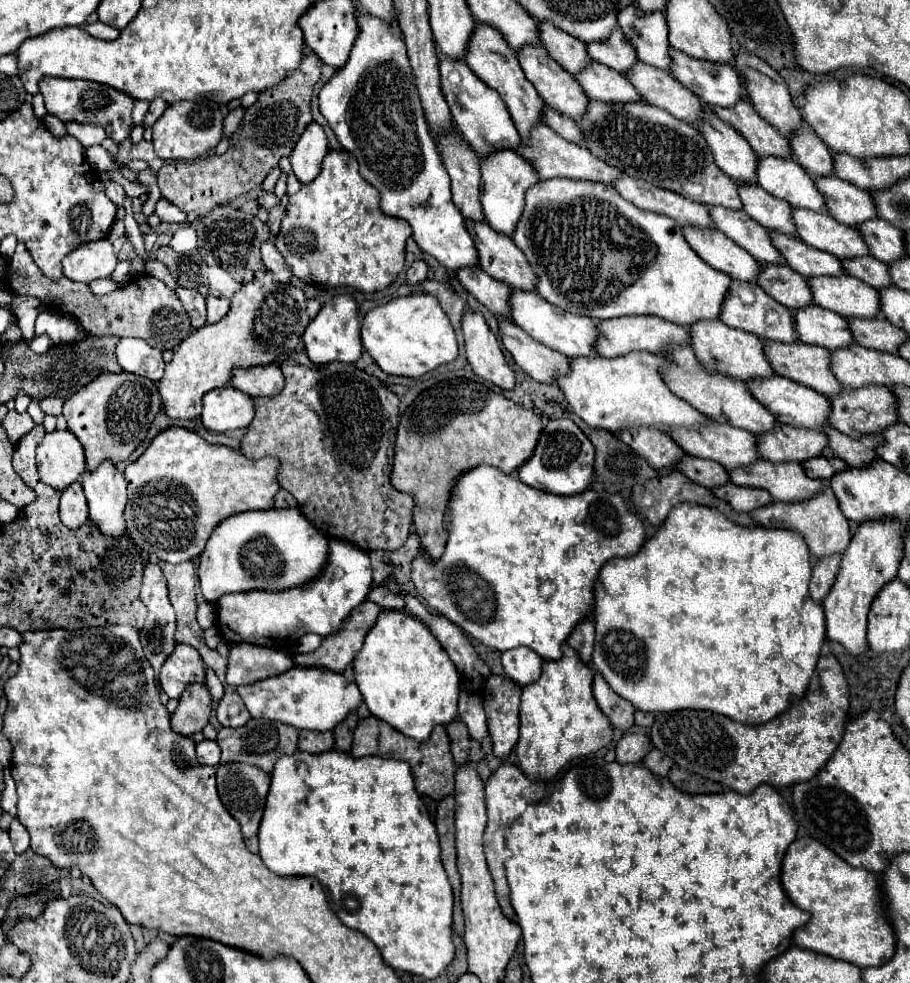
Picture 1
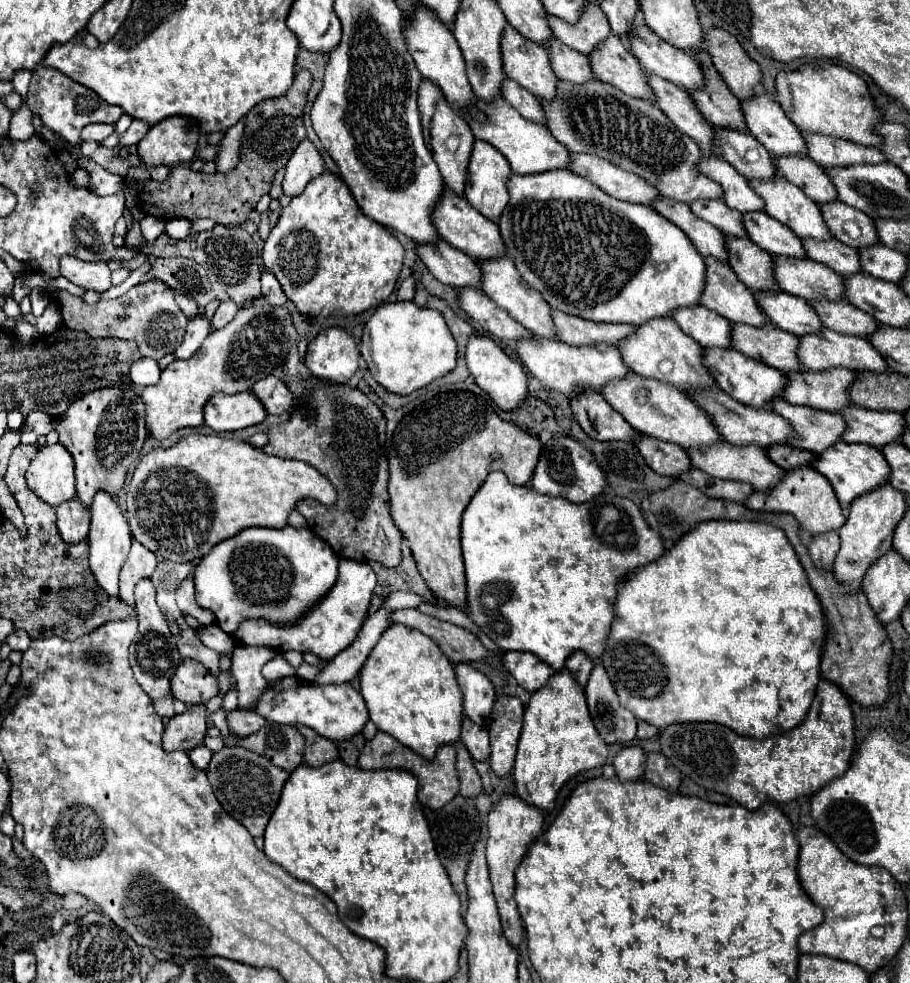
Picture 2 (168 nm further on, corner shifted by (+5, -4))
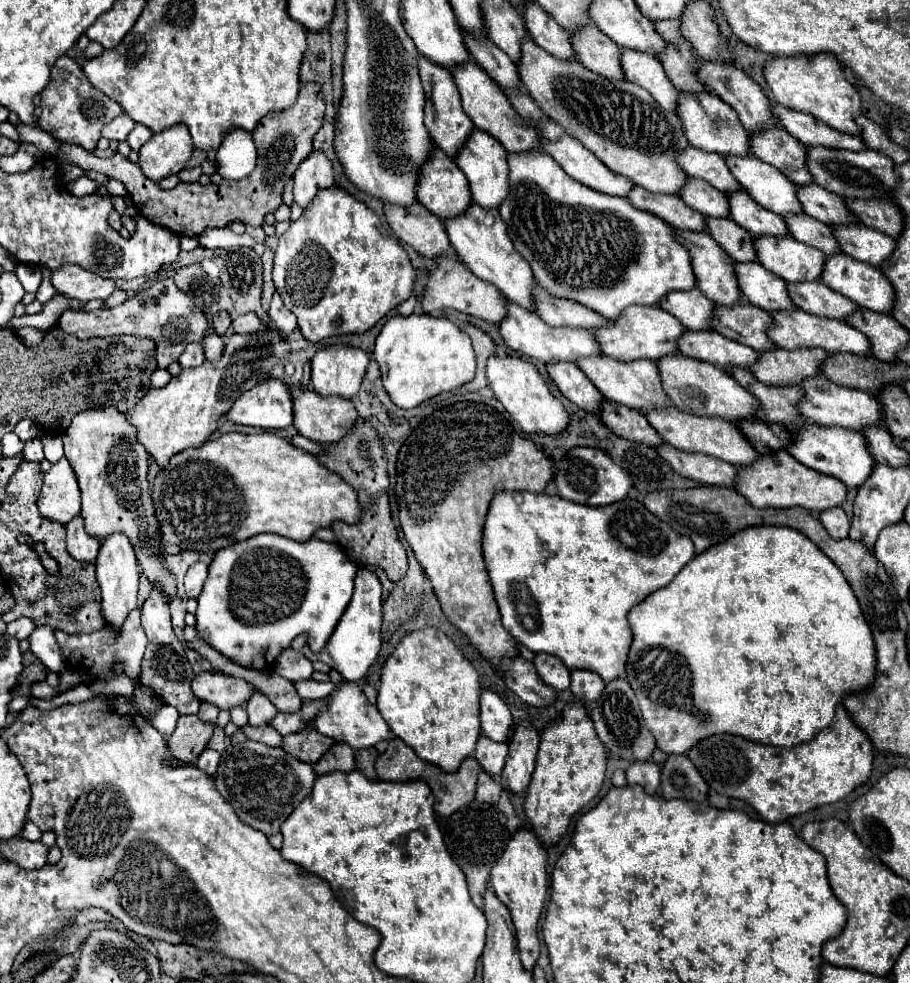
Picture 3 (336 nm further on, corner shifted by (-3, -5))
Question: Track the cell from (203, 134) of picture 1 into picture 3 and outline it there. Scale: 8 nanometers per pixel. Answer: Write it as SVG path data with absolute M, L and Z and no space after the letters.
M168 127L166 131L154 133L152 139L142 145L138 151L138 167L148 179L160 183L164 177L176 175L186 167L192 149L186 127Z

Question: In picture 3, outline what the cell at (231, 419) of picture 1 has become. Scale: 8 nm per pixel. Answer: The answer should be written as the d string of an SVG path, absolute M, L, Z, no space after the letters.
M266 379L236 399L226 413L228 421L262 427L262 429L286 429L294 423L294 407L290 397L290 385L280 379Z

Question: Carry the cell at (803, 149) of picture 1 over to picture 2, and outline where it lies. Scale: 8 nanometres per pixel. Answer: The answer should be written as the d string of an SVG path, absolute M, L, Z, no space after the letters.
M766 94L754 98L754 102L742 102L746 124L750 134L770 150L774 156L808 156L806 140L802 132L784 114L778 102L772 102Z

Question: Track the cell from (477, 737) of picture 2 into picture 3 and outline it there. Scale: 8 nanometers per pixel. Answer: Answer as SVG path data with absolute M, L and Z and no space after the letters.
M482 735L478 745L476 745L474 757L488 775L498 777L502 773L502 769L504 769L506 757L508 757L508 745L506 743L494 743L492 739Z

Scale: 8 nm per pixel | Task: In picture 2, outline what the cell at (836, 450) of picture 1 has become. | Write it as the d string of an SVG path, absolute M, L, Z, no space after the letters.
M778 400L772 410L794 426L798 438L794 438L790 446L800 450L822 454L824 450L840 442L842 434L846 432L846 422L840 414L822 414L822 410L792 406L786 400Z

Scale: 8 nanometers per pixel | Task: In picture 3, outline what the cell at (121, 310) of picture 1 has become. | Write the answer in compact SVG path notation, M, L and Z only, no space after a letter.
M162 279L150 285L148 289L136 293L128 301L112 309L98 309L92 313L66 311L58 321L64 333L76 335L78 339L90 337L108 337L108 335L138 335L150 337L158 345L158 367L168 369L174 363L188 343L200 343L210 325L206 315L174 285L172 279Z

